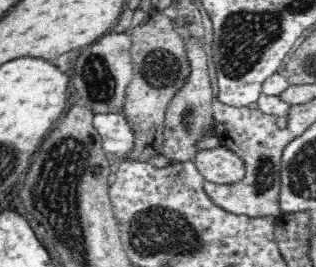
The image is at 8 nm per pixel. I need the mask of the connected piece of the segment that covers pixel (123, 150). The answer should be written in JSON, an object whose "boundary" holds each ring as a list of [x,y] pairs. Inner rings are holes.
{"boundary":[[[122,108],[122,112],[95,113],[92,124],[101,136],[102,148],[105,153],[115,155],[121,162],[129,160],[129,154],[131,154],[131,150],[135,146],[135,134],[127,121],[127,117],[125,117],[124,108]]]}

